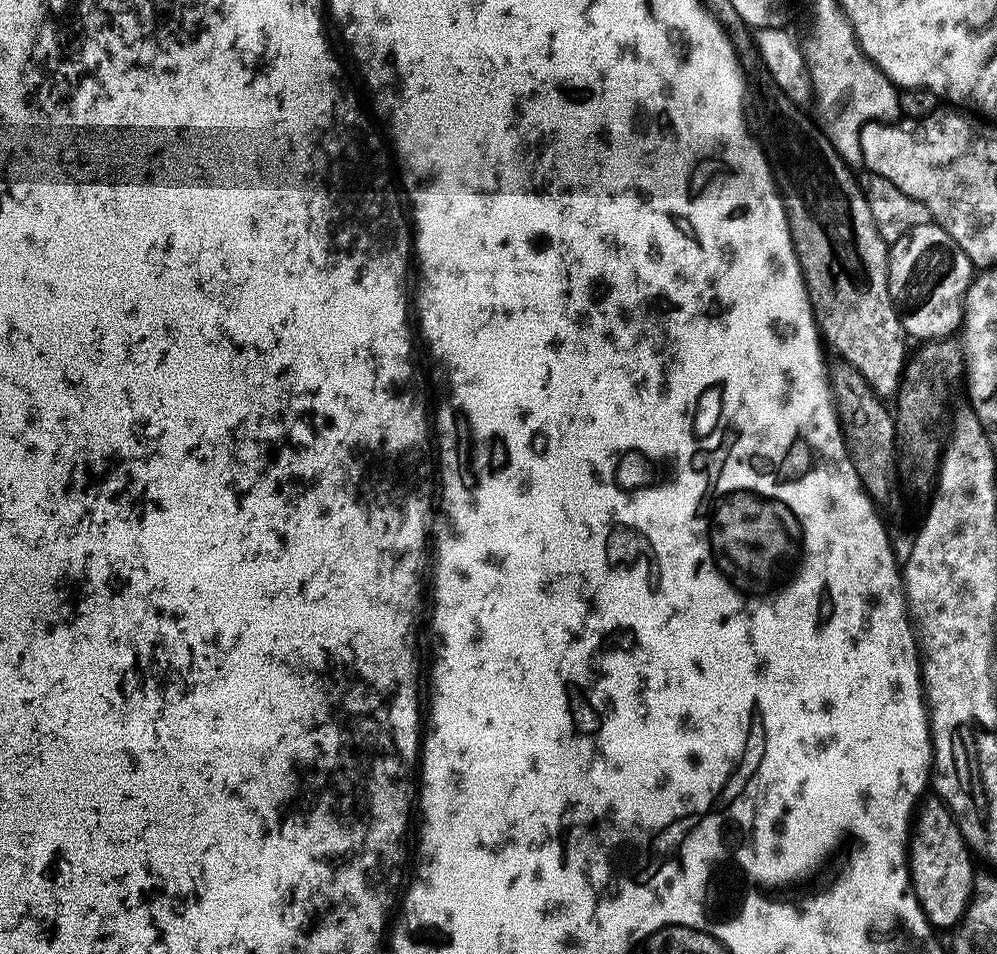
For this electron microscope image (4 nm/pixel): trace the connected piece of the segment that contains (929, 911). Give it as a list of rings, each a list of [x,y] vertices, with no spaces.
[[[935,794],[925,795],[915,809],[910,820],[906,855],[910,890],[920,903],[924,916],[933,929],[951,929],[964,916],[964,907],[972,893],[973,857],[963,834],[958,830],[956,819]]]

